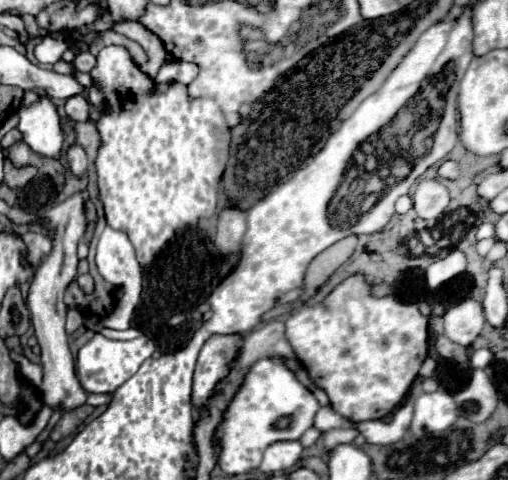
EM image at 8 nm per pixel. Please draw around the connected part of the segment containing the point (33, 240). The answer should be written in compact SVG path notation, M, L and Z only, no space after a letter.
M25 232L21 234L21 240L27 246L27 262L29 264L39 264L39 260L49 252L49 238L43 232Z

